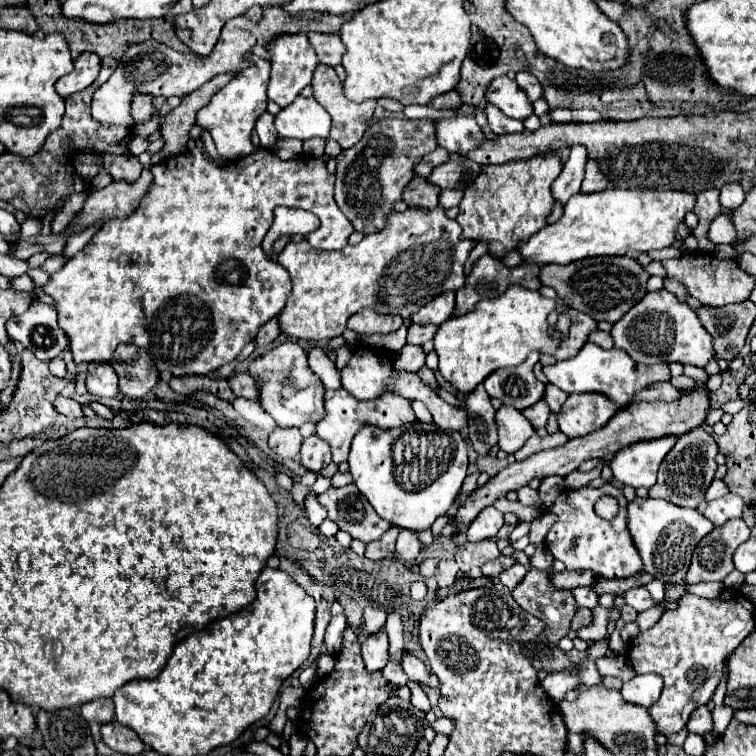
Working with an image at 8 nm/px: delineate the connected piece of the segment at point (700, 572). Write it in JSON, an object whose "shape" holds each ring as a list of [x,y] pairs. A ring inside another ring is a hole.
{"shape":[[[741,518],[715,528],[705,540],[701,540],[701,544],[697,544],[685,582],[723,582],[733,570],[733,552],[741,542],[749,540],[749,534],[751,530]]]}

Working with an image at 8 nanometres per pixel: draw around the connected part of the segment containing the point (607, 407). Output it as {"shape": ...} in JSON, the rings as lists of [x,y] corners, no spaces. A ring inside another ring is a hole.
{"shape":[[[599,392],[571,394],[557,414],[559,430],[569,438],[585,436],[603,428],[615,412],[619,412],[619,406]]]}

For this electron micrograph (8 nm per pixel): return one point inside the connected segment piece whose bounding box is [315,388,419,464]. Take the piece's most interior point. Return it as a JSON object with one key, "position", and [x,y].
{"position":[346,415]}

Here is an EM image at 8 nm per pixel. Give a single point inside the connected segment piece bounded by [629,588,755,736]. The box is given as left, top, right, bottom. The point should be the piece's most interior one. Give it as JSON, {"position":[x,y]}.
{"position":[688,646]}

